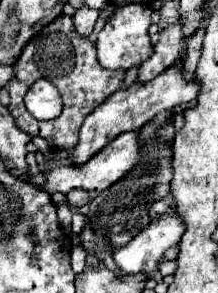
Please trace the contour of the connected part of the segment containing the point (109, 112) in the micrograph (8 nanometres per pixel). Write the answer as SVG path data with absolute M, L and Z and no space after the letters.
M171 65L159 77L149 81L149 85L133 83L129 89L125 89L125 91L121 89L121 91L113 93L105 103L101 103L101 107L97 107L97 111L93 111L93 115L89 115L89 119L85 119L85 123L79 131L79 141L77 141L77 145L75 145L75 149L69 157L71 163L73 165L79 165L79 163L83 165L87 159L91 159L97 151L101 151L117 135L121 135L125 131L139 131L157 113L169 111L169 109L173 109L181 103L189 103L193 99L197 99L197 95L199 95L197 81L195 79L185 81L181 65Z

